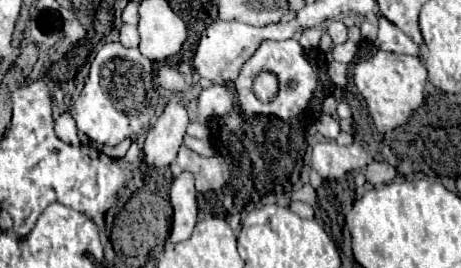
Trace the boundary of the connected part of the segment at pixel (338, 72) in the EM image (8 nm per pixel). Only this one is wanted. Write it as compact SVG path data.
M331 61L329 63L329 77L331 81L337 85L337 87L345 87L347 85L347 65L343 63L337 63L337 61Z

